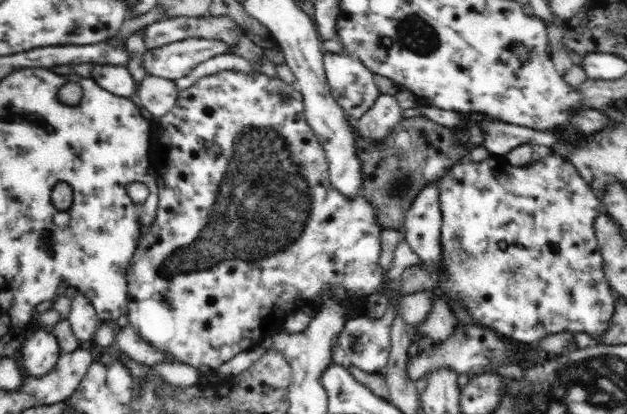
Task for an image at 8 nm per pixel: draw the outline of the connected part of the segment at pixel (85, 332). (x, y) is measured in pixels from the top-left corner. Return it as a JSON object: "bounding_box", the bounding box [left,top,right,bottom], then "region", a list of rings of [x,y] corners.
{"bounding_box":[65,291,101,346],"region":[[[78,291],[71,299],[71,309],[65,319],[71,324],[73,334],[79,338],[82,346],[88,346],[93,342],[92,339],[101,320],[97,316],[97,310],[83,292]]]}

